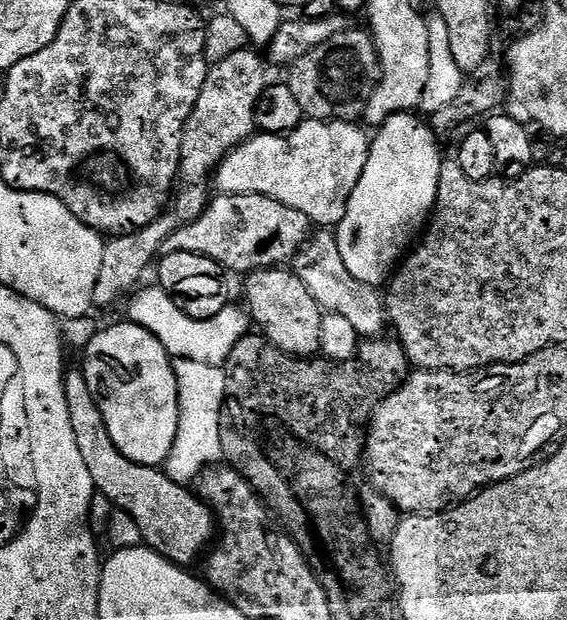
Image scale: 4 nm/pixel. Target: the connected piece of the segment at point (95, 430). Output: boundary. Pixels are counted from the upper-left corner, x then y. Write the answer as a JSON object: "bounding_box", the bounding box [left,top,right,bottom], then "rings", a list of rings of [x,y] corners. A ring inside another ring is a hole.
{"bounding_box":[64,367,218,566],"rings":[[[69,367],[65,371],[64,389],[66,407],[70,410],[70,426],[74,426],[74,442],[78,442],[82,462],[86,462],[86,470],[90,470],[96,491],[110,498],[113,509],[128,512],[130,518],[138,522],[141,541],[147,547],[173,564],[192,566],[196,555],[200,551],[203,553],[217,535],[218,525],[212,509],[191,487],[171,480],[167,471],[142,466],[120,453],[106,430],[106,422],[102,418],[102,410],[98,410],[98,402],[94,402],[94,394],[90,394],[90,382],[86,382],[79,367]]]}

